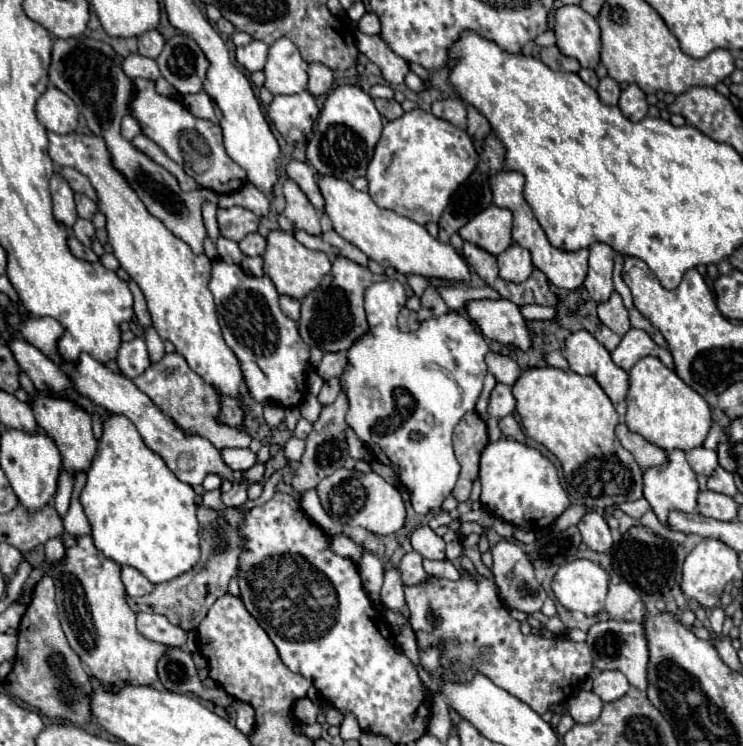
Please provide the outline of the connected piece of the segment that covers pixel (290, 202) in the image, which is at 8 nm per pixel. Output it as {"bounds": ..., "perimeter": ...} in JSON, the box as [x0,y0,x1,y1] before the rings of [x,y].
{"bounds":[279,179,321,235],"perimeter":[[[287,179],[283,185],[283,195],[287,199],[287,207],[279,215],[279,227],[287,233],[293,233],[293,229],[303,229],[309,235],[321,235],[319,213],[297,187],[297,183]]]}

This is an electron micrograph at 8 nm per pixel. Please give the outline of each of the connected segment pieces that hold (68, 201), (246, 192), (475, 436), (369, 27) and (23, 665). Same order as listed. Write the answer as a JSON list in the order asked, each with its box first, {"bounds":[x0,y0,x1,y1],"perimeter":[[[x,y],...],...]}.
[{"bounds":[51,173,77,229],"perimeter":[[[57,173],[51,179],[51,197],[53,197],[55,221],[65,225],[67,229],[71,229],[75,225],[75,221],[77,221],[77,211],[75,211],[75,203],[73,203],[73,191],[65,183],[65,179],[61,179]]]},{"bounds":[219,183,271,217],"perimeter":[[[245,183],[241,189],[219,197],[219,207],[233,207],[233,205],[251,209],[257,217],[265,217],[271,209],[267,195],[263,191],[259,191],[253,183]]]},{"bounds":[453,411,487,501],"perimeter":[[[477,411],[467,413],[453,431],[455,457],[461,463],[461,475],[453,489],[457,501],[467,501],[471,485],[479,475],[479,455],[487,445],[487,425]]]},{"bounds":[359,13,381,35],"perimeter":[[[365,13],[359,21],[359,31],[367,33],[367,35],[379,35],[381,33],[381,23],[379,23],[379,17],[375,13]]]},{"bounds":[3,575,93,723],"perimeter":[[[43,575],[35,585],[33,599],[21,619],[17,657],[13,671],[3,679],[3,687],[51,719],[69,719],[71,723],[85,723],[91,719],[87,695],[93,689],[93,681],[87,675],[79,655],[69,647],[67,637],[59,625],[55,587],[53,579],[47,575]]]}]

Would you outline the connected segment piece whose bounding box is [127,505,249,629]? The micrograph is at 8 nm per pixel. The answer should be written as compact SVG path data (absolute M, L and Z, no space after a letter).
M199 505L197 507L197 519L199 519L199 541L201 541L201 557L199 557L199 561L201 563L195 569L191 569L191 571L187 571L187 573L171 579L171 581L155 585L155 589L149 595L135 597L135 601L131 597L127 597L129 607L135 613L161 613L173 625L179 625L181 629L195 629L201 623L201 619L205 617L205 611L215 603L215 599L227 593L229 579L239 569L239 555L241 555L241 551L245 549L245 543L247 543L247 539L241 535L239 529L243 527L243 521L245 521L247 513L249 513L249 509L243 509L243 507L223 507L223 509L217 511L217 509L209 509L209 507Z

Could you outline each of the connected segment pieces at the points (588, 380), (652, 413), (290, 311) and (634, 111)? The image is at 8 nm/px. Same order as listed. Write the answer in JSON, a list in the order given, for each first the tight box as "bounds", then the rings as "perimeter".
[{"bounds":[511,365,643,511],"perimeter":[[[549,365],[531,367],[521,371],[511,391],[517,399],[515,411],[521,417],[521,425],[531,439],[545,445],[559,459],[567,493],[577,503],[599,511],[643,497],[641,467],[613,433],[619,415],[591,375],[577,375]]]},{"bounds":[625,357,711,451],"perimeter":[[[645,357],[639,359],[629,371],[625,423],[633,433],[639,433],[643,439],[665,451],[689,451],[703,445],[711,427],[711,409],[707,401],[675,371],[665,367],[659,357]]]},{"bounds":[281,295,301,321],"perimeter":[[[281,295],[281,311],[283,311],[287,317],[291,317],[293,321],[299,319],[299,307],[301,307],[299,299],[293,299],[293,297],[289,297],[289,295]]]},{"bounds":[619,85,647,121],"perimeter":[[[627,85],[621,91],[619,97],[619,107],[623,111],[623,115],[631,121],[641,121],[647,115],[647,101],[645,101],[645,93],[637,87],[637,85]]]}]

